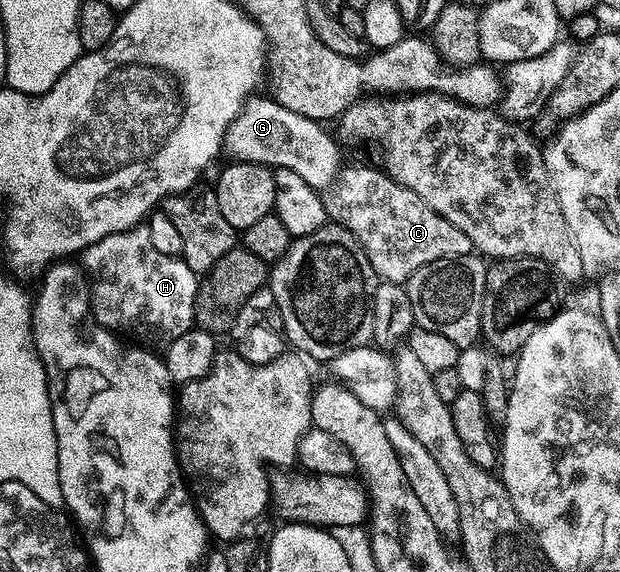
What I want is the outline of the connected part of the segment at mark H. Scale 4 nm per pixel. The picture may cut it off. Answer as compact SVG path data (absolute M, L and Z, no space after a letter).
M140 223L133 229L105 235L105 239L84 249L81 254L81 268L91 287L91 316L95 322L116 334L128 333L132 342L155 351L163 351L173 343L173 339L185 335L185 331L195 325L195 300L200 278L189 268L182 256L170 257L157 251L153 247L146 224Z

